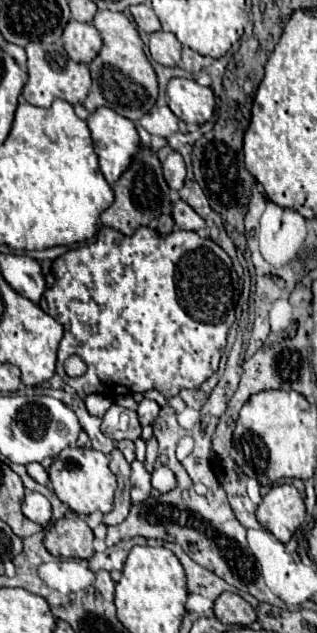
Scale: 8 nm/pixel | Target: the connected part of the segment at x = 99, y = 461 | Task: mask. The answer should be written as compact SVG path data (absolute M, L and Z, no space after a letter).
M72 444L64 452L60 452L48 468L50 488L64 504L68 504L78 514L92 514L94 510L102 510L104 514L108 514L112 510L112 498L116 490L116 476L110 472L108 462L110 460L106 454L94 448L78 448L76 444Z

